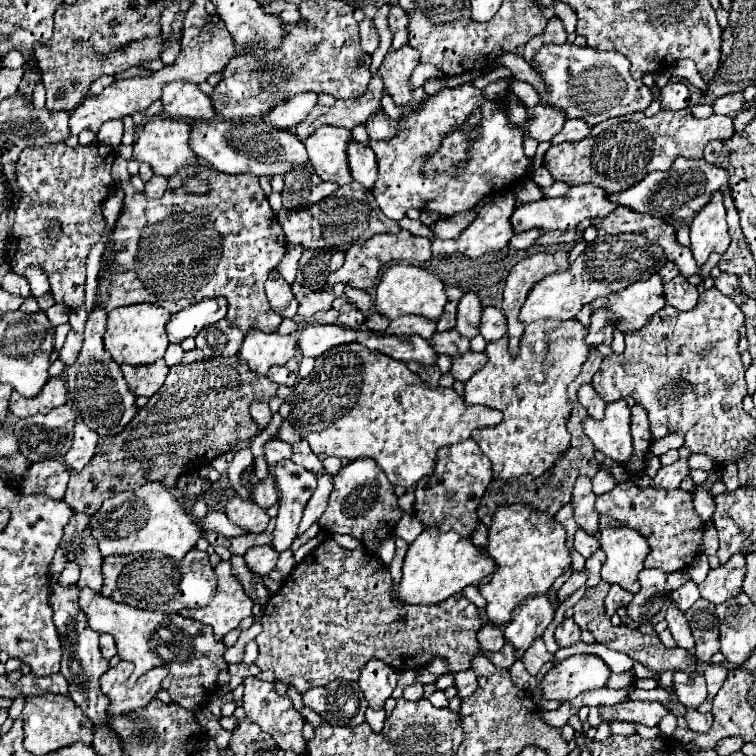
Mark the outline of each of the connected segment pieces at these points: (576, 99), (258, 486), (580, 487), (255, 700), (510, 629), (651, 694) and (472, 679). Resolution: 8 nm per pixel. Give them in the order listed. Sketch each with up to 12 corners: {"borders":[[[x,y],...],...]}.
{"borders":[[[544,45],[550,105],[592,125],[644,111],[620,53]],[[272,475],[252,479],[254,501],[264,509],[278,501]],[[580,475],[570,505],[574,521],[590,535],[598,531],[596,495]],[[244,679],[246,717],[296,755],[304,717],[274,683]],[[548,593],[530,595],[512,611],[504,637],[518,659],[552,623]],[[661,687],[636,689],[630,699],[659,701],[672,710],[669,694]],[[474,671],[454,675],[456,695],[466,699],[478,689]]]}

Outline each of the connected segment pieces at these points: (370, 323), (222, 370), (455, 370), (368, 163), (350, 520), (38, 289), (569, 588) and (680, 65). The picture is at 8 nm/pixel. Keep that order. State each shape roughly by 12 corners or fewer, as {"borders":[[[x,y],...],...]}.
{"borders":[[[372,313],[366,319],[370,331],[384,331],[390,319]],[[184,353],[134,419],[100,437],[64,501],[94,515],[176,487],[258,433],[278,385],[240,355]],[[484,353],[452,357],[452,377],[468,381],[486,363]],[[350,141],[346,155],[352,179],[372,189],[376,157]],[[374,459],[334,477],[320,527],[376,551],[402,517]],[[30,267],[24,277],[32,287],[32,295],[40,297],[50,291],[43,269]],[[574,571],[560,587],[558,599],[564,601],[586,583],[588,571]],[[690,59],[678,61],[674,75],[704,89],[696,65]]]}

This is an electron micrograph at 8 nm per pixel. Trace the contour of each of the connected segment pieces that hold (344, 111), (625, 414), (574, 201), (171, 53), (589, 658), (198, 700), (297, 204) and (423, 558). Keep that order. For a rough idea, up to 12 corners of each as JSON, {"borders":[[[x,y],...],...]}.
{"borders":[[[370,81],[360,99],[314,107],[296,125],[306,139],[320,125],[354,129],[382,109],[382,83]],[[624,399],[602,421],[586,419],[584,433],[618,465],[632,455],[630,409]],[[594,185],[514,209],[516,233],[568,229],[618,205]],[[166,43],[160,59],[164,65],[176,61],[178,43]],[[572,655],[546,673],[544,699],[572,701],[604,687],[610,667],[598,655]],[[80,589],[138,679],[176,675],[176,703],[196,711],[228,667],[212,627]],[[314,171],[284,177],[282,205],[290,211],[316,205],[338,189]],[[426,527],[408,545],[398,597],[432,605],[494,561],[468,537]]]}

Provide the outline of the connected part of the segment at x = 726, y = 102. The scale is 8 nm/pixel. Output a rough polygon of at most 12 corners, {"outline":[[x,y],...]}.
{"outline":[[742,93],[714,101],[716,115],[734,115],[744,107]]}

